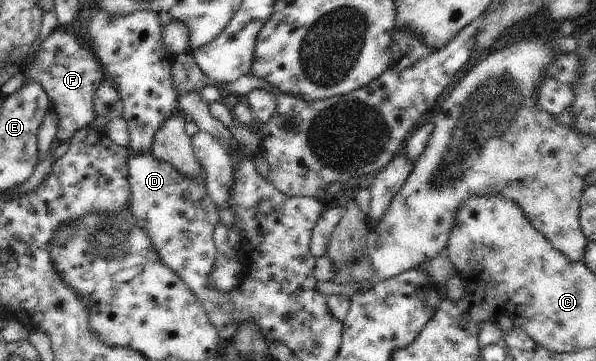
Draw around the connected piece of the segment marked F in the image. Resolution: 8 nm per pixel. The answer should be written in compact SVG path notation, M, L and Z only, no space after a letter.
M58 25L53 29L48 36L39 45L39 48L34 54L34 59L23 67L24 85L30 83L40 83L46 94L49 96L51 110L56 109L58 131L55 139L60 143L71 142L72 137L78 132L82 131L91 123L91 116L95 110L93 105L94 95L96 89L103 81L107 81L103 64L97 59L95 52L91 49L91 44L83 37L76 35L76 32L70 25Z

